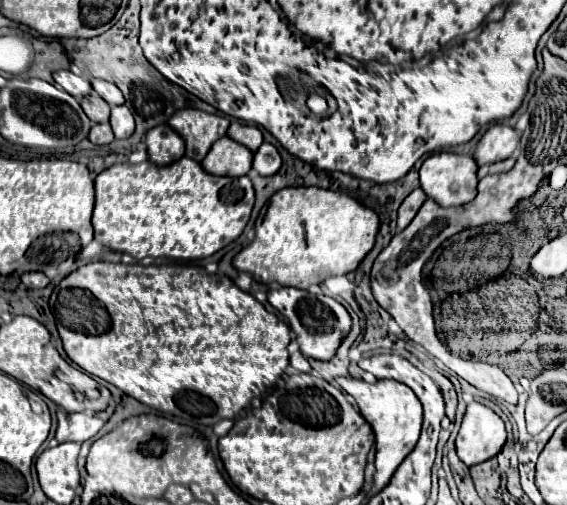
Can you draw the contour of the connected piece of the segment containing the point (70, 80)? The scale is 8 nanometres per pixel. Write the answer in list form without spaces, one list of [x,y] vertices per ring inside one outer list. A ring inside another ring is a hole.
[[[56,71],[54,73],[54,81],[62,87],[62,89],[66,89],[70,95],[74,95],[74,97],[86,97],[90,91],[92,91],[92,85],[90,85],[90,81],[86,79],[86,77],[82,77],[82,75],[74,75],[72,71]]]

